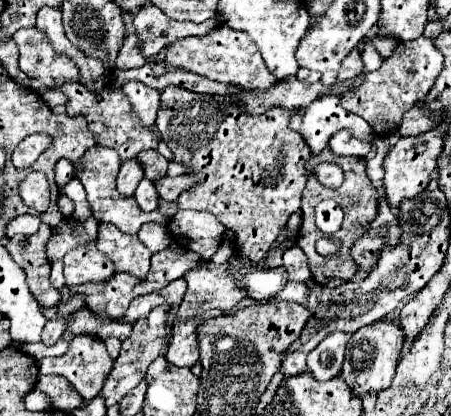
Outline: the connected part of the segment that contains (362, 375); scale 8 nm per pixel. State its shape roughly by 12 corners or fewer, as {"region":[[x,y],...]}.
{"region":[[390,319],[358,329],[340,377],[352,393],[388,389],[404,345]]}

